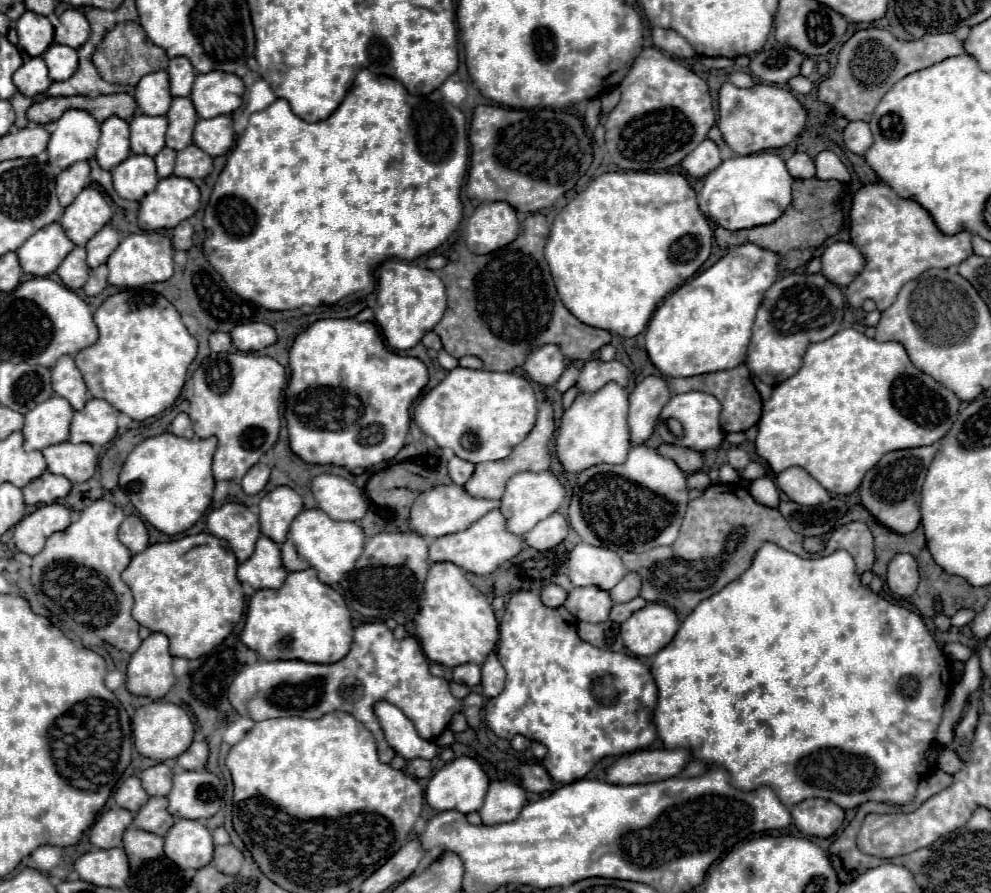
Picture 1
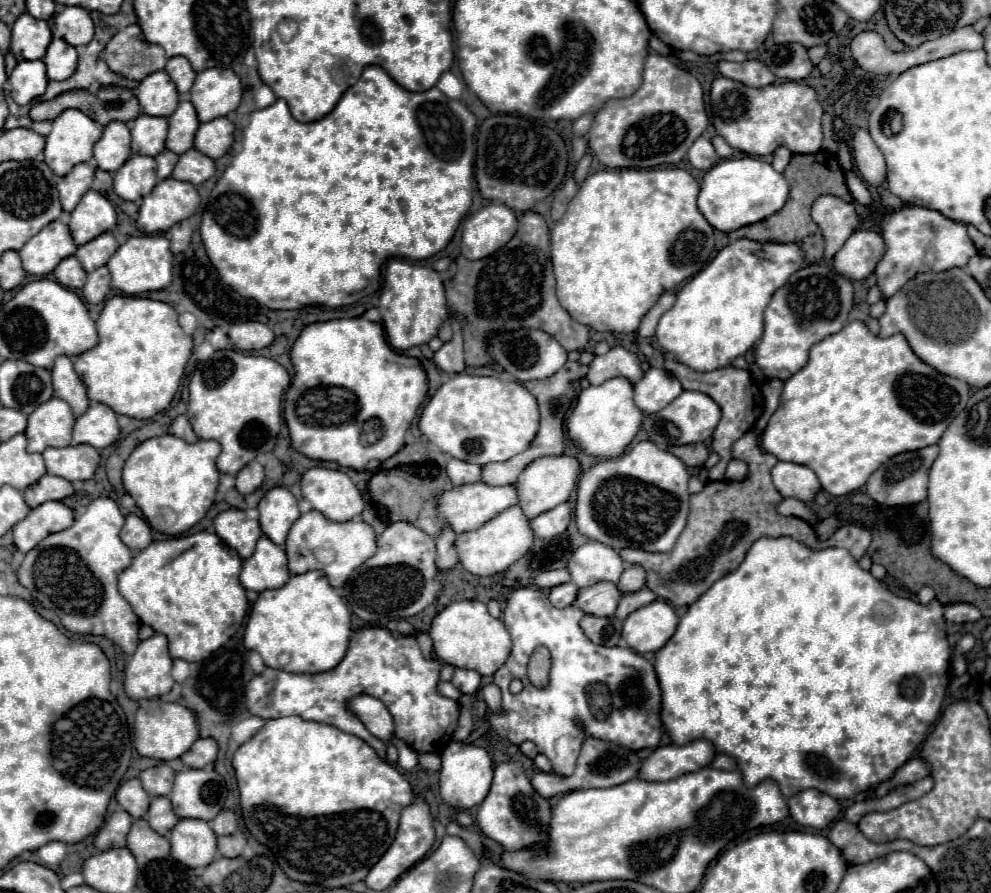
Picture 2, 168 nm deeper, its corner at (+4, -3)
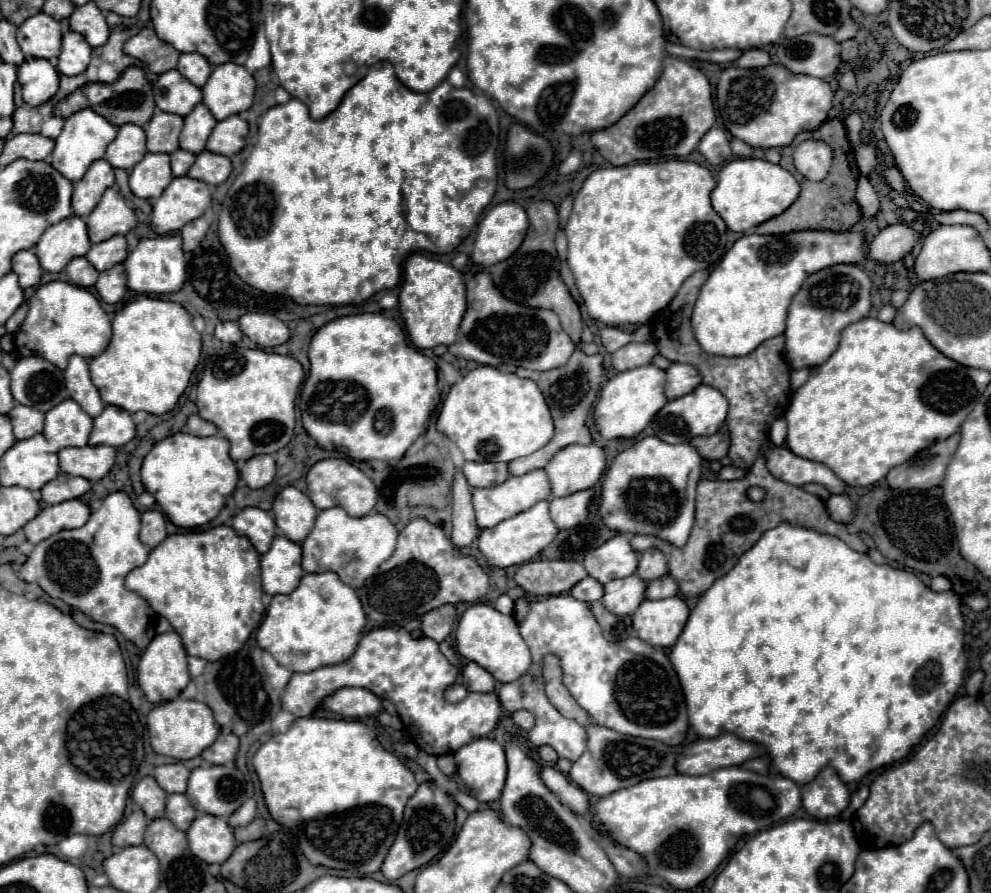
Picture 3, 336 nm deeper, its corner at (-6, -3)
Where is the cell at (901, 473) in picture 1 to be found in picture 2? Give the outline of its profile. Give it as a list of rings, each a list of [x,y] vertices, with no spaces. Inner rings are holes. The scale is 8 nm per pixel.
[[[930,445],[918,451],[900,453],[892,459],[888,459],[876,473],[870,475],[866,483],[866,495],[874,499],[878,505],[884,507],[906,507],[906,505],[918,505],[926,499],[926,485],[928,485],[928,471],[932,467],[932,461],[938,455],[938,445]]]

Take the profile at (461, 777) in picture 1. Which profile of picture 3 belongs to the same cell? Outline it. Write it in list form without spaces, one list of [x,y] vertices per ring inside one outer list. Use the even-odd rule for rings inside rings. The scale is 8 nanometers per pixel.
[[[488,737],[474,739],[454,753],[454,761],[456,761],[454,781],[458,783],[460,789],[468,791],[482,803],[490,803],[500,797],[506,783],[506,755],[504,755],[504,747],[498,741]]]

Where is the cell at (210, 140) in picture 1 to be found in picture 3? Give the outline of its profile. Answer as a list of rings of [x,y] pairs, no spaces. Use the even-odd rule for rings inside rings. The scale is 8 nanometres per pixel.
[[[238,115],[228,117],[224,121],[218,121],[218,125],[214,127],[214,133],[208,139],[206,149],[210,149],[212,153],[230,157],[244,147],[246,135],[248,135],[248,123]]]

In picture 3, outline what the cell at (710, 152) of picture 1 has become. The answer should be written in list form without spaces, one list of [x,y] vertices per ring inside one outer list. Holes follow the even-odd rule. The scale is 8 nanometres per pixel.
[[[712,127],[700,141],[698,151],[712,163],[720,165],[730,157],[730,141],[720,127]]]

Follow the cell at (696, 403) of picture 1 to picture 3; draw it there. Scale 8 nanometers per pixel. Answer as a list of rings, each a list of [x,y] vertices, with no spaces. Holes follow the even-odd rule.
[[[700,385],[692,393],[668,401],[652,419],[652,431],[658,439],[666,443],[684,443],[686,439],[698,435],[712,435],[712,427],[722,427],[728,415],[728,401],[710,385]]]

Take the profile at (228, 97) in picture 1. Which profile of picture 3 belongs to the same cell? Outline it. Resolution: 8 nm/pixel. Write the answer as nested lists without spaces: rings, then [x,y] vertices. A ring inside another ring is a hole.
[[[234,63],[216,65],[210,79],[202,87],[204,105],[214,113],[218,121],[250,109],[254,101],[256,81],[242,67]]]

